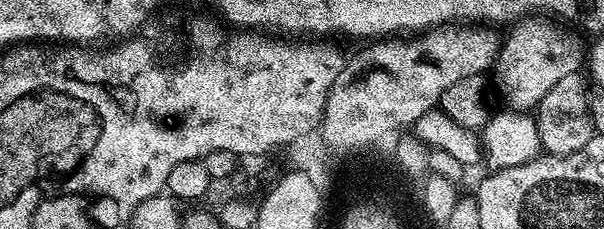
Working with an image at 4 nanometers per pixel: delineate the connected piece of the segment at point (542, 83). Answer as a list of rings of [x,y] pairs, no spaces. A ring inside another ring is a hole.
[[[525,17],[509,30],[513,31],[508,36],[503,36],[494,71],[500,74],[509,108],[535,109],[562,77],[577,74],[585,66],[586,43],[584,47],[583,41],[568,27],[571,26],[552,17]]]

